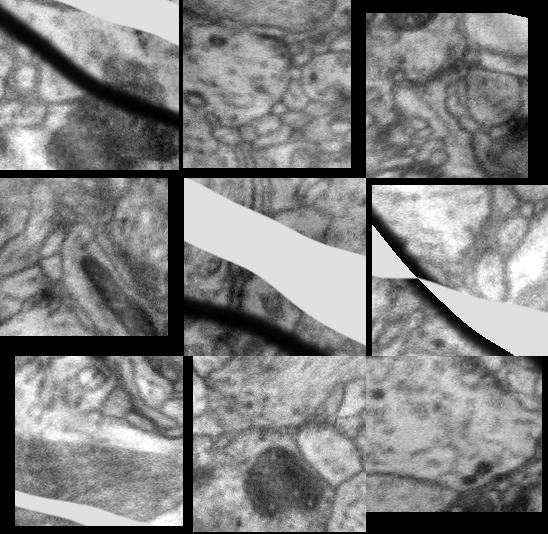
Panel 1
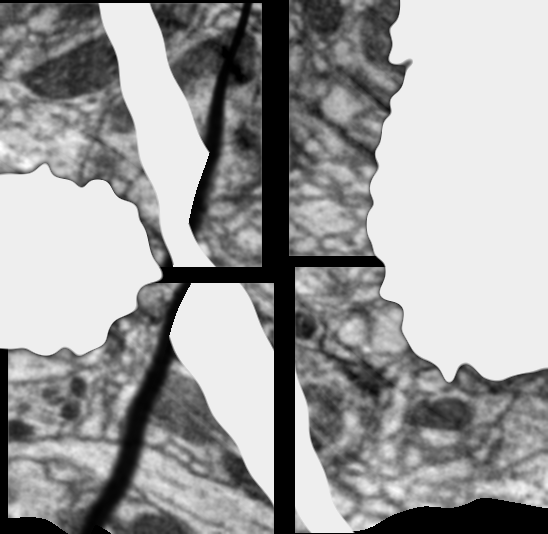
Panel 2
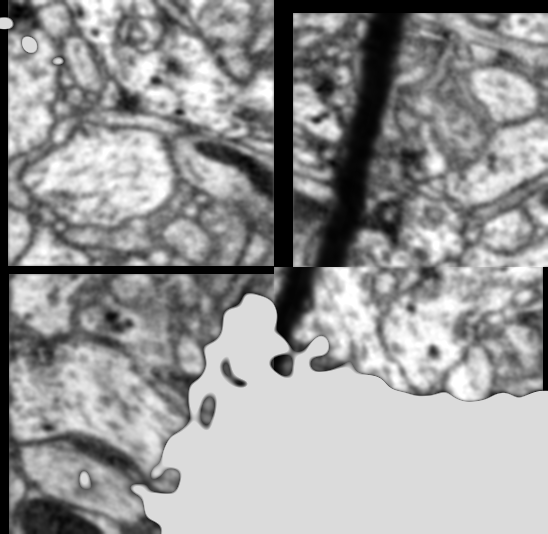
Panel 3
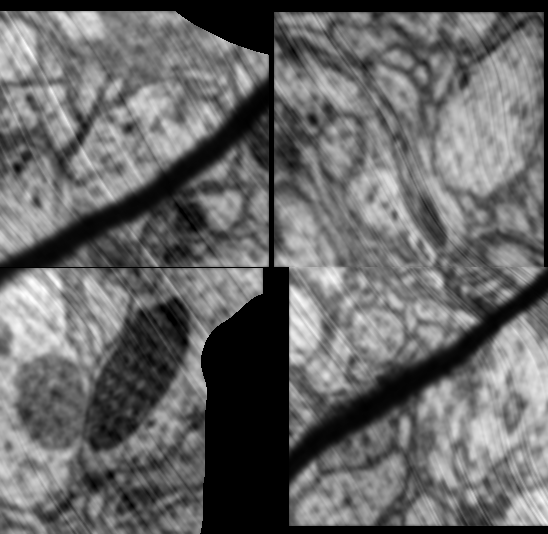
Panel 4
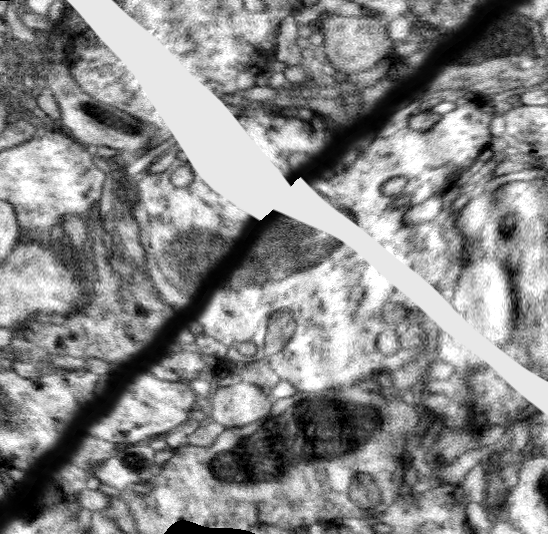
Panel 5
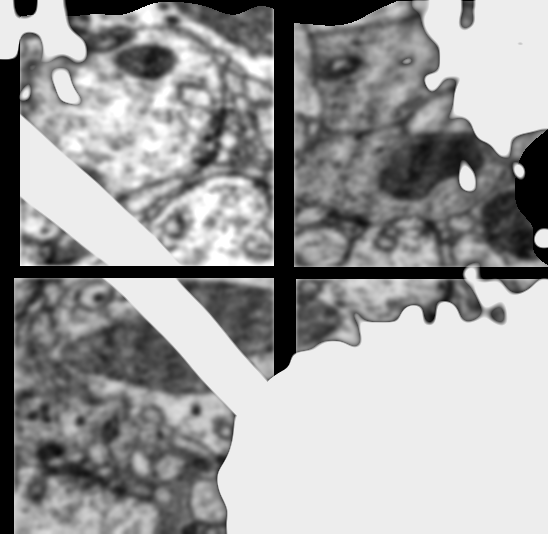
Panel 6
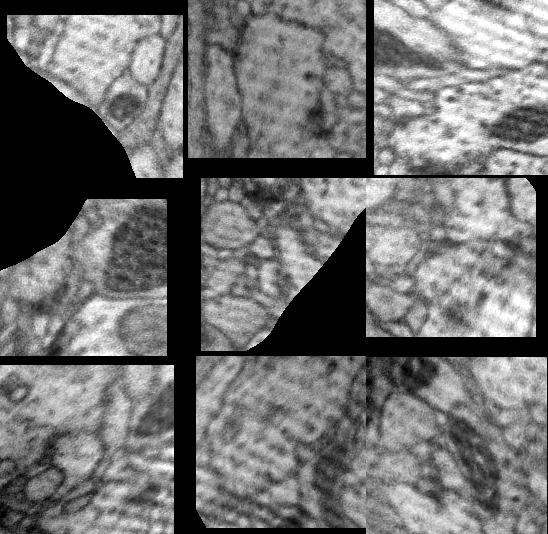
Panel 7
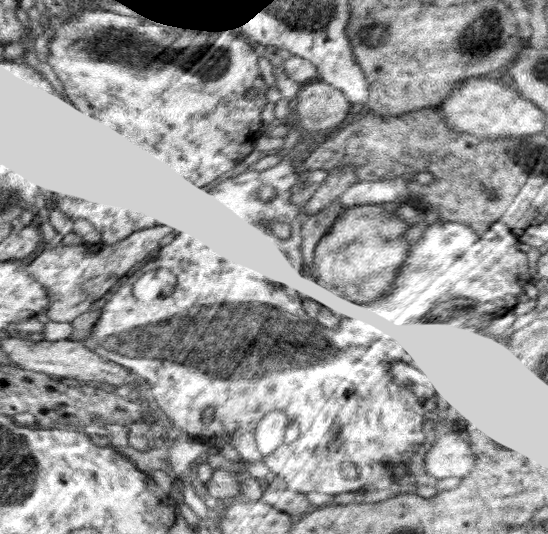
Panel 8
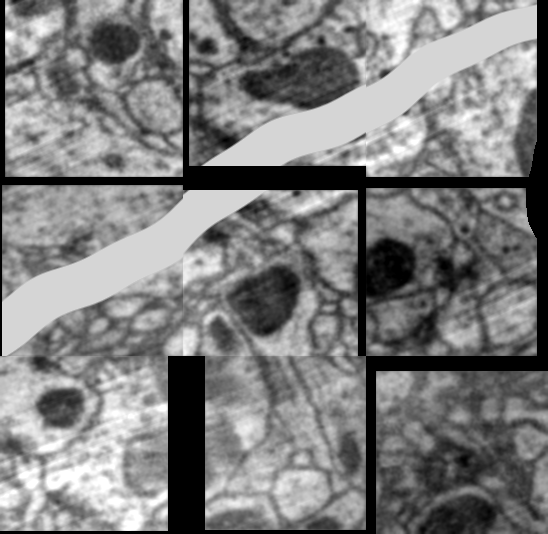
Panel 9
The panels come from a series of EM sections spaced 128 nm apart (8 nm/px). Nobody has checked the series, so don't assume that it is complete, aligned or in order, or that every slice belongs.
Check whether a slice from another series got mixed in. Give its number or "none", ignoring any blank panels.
2

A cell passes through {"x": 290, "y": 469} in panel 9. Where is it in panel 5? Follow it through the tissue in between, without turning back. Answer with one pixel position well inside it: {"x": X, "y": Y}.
{"x": 234, "y": 406}

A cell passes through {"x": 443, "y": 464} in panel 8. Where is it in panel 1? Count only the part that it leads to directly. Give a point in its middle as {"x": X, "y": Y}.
{"x": 272, "y": 304}

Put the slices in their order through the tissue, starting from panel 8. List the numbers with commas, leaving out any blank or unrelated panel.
8, 6, 5, 1, 4, 3, 7, 9

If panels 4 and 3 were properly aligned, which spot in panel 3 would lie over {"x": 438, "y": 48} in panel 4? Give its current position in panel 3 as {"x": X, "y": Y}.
{"x": 47, "y": 99}

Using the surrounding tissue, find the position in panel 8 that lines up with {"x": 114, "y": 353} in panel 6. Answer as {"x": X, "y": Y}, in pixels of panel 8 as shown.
{"x": 177, "y": 340}

